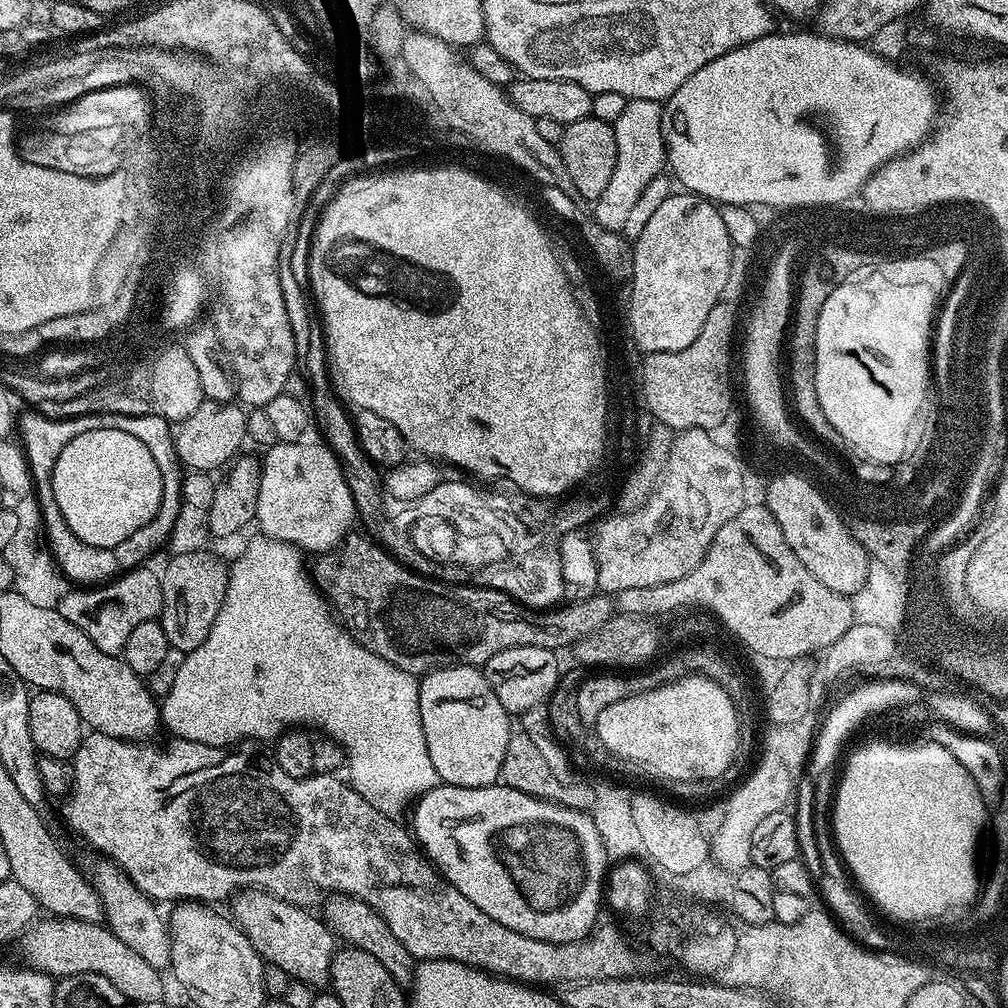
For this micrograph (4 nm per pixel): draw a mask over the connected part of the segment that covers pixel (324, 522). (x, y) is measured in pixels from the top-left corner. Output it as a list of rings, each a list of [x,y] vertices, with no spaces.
[[[277,442],[267,449],[258,468],[255,523],[265,537],[293,544],[305,553],[323,554],[337,548],[354,524],[356,507],[340,461],[323,443]]]

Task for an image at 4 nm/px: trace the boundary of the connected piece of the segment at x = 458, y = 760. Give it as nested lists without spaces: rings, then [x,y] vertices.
[[[453,662],[424,673],[420,717],[430,762],[443,783],[482,790],[500,780],[502,758],[506,758],[508,737],[514,728],[508,725],[510,713],[498,702],[498,694],[479,667]]]

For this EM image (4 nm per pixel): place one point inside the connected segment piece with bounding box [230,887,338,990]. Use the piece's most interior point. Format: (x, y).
(286, 936)

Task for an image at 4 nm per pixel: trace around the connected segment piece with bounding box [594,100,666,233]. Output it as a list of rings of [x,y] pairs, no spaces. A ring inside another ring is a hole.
[[[629,100],[623,105],[620,117],[614,120],[618,158],[614,164],[614,175],[606,190],[594,202],[594,219],[606,230],[623,233],[630,209],[638,202],[642,190],[654,177],[661,175],[666,168],[662,118],[664,110],[659,100]]]

